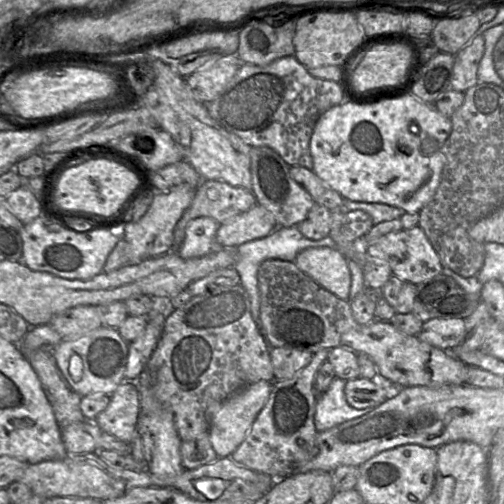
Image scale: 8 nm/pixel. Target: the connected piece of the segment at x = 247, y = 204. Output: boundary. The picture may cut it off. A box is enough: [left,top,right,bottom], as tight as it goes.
[173,180,256,250]

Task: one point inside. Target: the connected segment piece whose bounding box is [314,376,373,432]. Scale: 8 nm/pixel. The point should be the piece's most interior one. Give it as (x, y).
(332, 409)

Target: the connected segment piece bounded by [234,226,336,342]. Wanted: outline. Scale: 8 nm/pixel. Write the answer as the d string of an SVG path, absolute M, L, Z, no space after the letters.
M292 226L276 227L268 236L243 243L235 248L236 262L234 268L240 275L240 284L244 287L249 296L252 318L266 342L267 336L260 319L260 292L257 277L261 263L268 259L278 259L294 263L296 256L301 251L307 248L320 247L336 248L336 244L329 235L321 240L310 240L300 232L297 226Z

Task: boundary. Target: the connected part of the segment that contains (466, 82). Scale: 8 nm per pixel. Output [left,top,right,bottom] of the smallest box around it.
[450,33,484,92]

